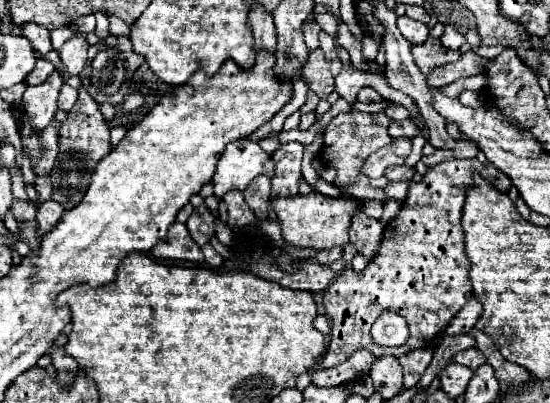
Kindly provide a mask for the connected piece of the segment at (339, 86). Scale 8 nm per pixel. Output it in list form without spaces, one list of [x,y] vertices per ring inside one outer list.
[[[344,66],[342,72],[336,76],[336,92],[350,104],[354,104],[356,100],[356,92],[364,86],[372,86],[374,90],[378,90],[386,100],[394,100],[396,104],[402,104],[412,118],[416,118],[416,104],[412,98],[408,98],[406,94],[402,94],[400,90],[394,90],[392,86],[388,86],[388,82],[384,80],[384,76],[376,74],[376,72],[364,72],[364,70],[356,70],[354,66]]]

